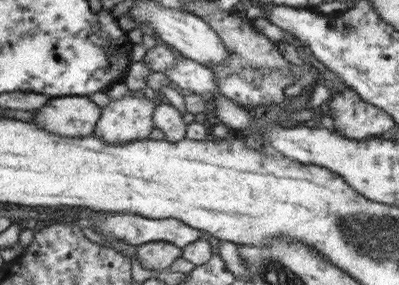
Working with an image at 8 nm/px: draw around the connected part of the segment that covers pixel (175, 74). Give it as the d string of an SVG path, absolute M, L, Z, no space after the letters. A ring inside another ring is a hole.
M187 58L176 60L176 64L163 73L173 85L207 99L217 90L211 70Z

